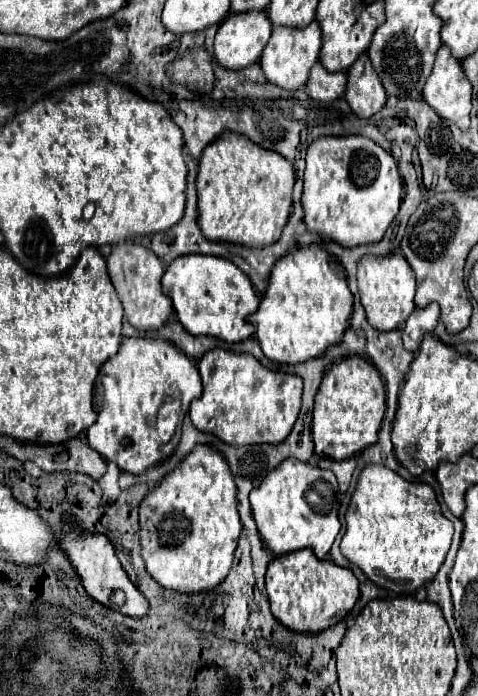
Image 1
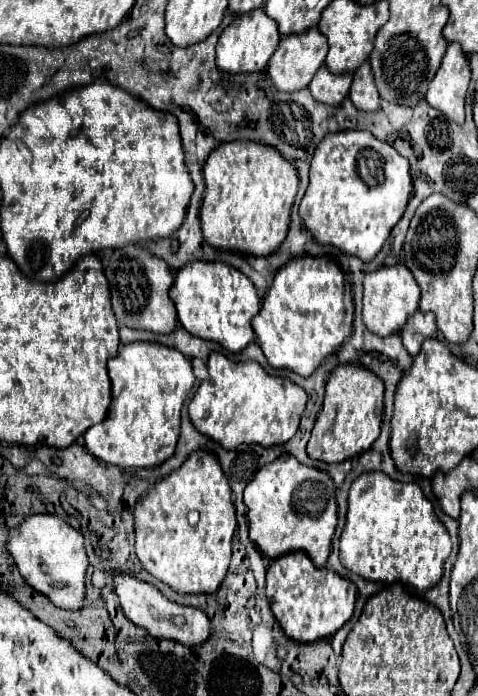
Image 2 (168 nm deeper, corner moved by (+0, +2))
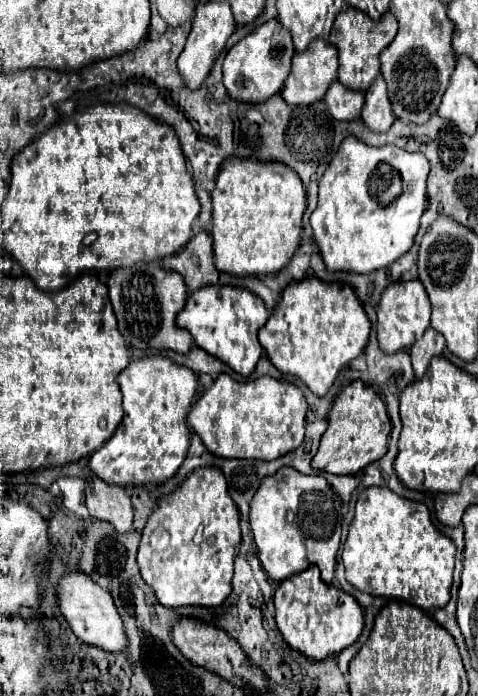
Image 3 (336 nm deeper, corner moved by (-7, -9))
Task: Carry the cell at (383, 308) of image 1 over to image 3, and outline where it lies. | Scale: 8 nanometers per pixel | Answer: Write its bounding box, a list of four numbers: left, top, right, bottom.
[378,279,430,353]

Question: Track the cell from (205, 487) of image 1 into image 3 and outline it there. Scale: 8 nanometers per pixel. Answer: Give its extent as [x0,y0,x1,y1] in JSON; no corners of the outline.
[138,467,240,607]

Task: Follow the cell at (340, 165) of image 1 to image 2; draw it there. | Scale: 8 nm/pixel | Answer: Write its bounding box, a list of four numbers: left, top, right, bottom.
[299,130,413,262]

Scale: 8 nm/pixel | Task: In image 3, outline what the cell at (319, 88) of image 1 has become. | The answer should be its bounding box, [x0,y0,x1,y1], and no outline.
[324,81,364,121]

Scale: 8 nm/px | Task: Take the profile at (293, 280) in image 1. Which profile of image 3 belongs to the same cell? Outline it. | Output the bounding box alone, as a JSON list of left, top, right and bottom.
[258,277,370,397]

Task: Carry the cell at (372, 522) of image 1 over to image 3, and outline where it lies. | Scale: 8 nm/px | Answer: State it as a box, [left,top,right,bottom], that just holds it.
[342,487,454,611]

